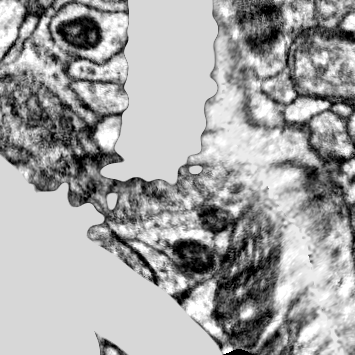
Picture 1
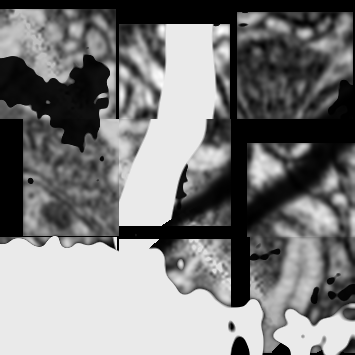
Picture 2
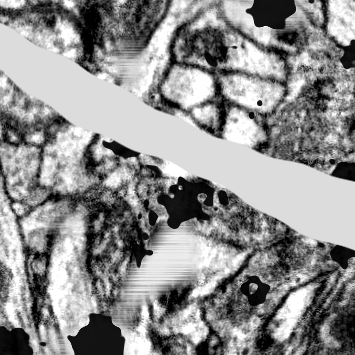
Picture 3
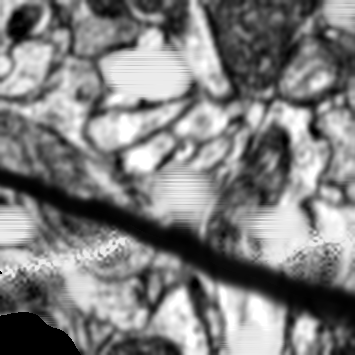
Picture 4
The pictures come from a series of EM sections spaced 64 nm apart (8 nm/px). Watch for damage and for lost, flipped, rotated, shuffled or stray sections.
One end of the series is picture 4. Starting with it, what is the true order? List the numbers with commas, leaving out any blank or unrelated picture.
4, 3, 2, 1

